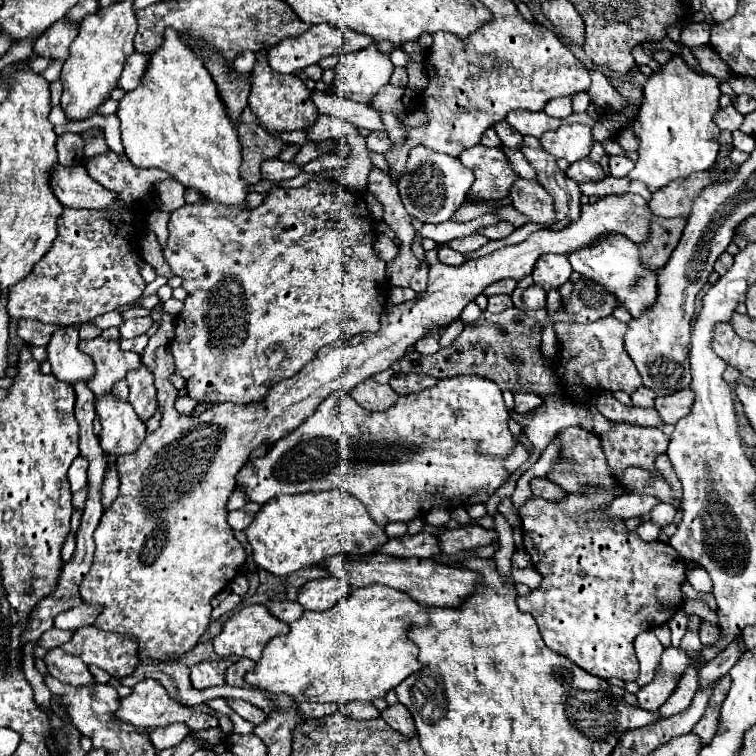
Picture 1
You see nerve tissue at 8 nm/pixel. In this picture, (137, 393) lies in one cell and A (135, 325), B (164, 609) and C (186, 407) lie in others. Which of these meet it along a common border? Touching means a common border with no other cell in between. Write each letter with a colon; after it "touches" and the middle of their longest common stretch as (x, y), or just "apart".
A: apart
B: touches (155, 389)
C: apart

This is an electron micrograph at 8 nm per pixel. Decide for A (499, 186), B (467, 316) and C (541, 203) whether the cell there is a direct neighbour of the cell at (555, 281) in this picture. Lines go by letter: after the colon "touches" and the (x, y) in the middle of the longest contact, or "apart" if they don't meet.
A: apart
B: apart
C: apart

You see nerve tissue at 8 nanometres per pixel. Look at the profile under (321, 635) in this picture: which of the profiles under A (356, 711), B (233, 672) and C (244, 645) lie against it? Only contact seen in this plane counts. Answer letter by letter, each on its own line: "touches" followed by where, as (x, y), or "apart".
A: touches (357, 700)
B: touches (246, 672)
C: touches (271, 639)

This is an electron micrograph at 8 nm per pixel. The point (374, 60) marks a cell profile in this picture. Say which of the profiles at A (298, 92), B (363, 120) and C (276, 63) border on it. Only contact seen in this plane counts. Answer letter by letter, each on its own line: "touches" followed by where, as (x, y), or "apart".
A: apart
B: touches (353, 100)
C: touches (358, 50)

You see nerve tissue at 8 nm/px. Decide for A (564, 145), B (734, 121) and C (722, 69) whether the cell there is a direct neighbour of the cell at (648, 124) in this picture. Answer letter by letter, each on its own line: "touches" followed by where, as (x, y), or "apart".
A: apart
B: touches (714, 120)
C: touches (709, 73)

